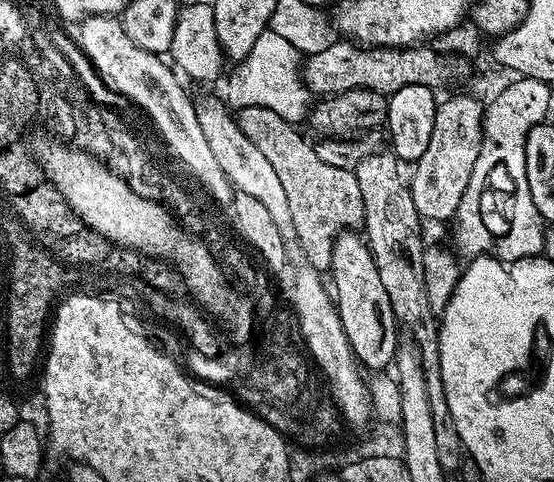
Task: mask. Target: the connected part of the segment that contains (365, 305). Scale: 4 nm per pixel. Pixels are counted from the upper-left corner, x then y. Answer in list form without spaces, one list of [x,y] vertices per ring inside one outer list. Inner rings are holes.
[[[344,232],[336,238],[329,282],[333,287],[333,301],[339,311],[341,328],[358,359],[358,365],[363,368],[368,366],[371,372],[383,372],[395,361],[397,323],[389,304],[389,292],[385,292],[385,284],[381,284],[381,276],[377,276],[377,264],[373,264],[371,250],[366,241],[357,235],[355,232]]]

